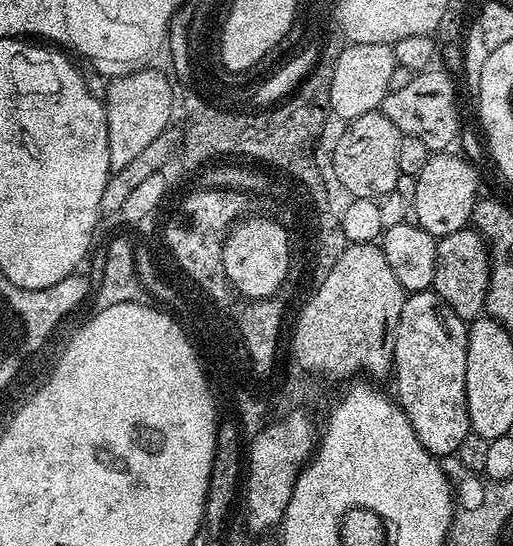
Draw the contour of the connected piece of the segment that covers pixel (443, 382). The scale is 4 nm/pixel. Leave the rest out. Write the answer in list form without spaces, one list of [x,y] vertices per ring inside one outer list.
[[[433,290],[409,293],[404,302],[404,310],[400,310],[392,373],[392,381],[398,387],[396,403],[408,418],[412,430],[416,430],[416,438],[420,438],[422,445],[435,458],[453,457],[465,436],[472,431],[466,405],[467,331],[467,321],[459,318]]]

